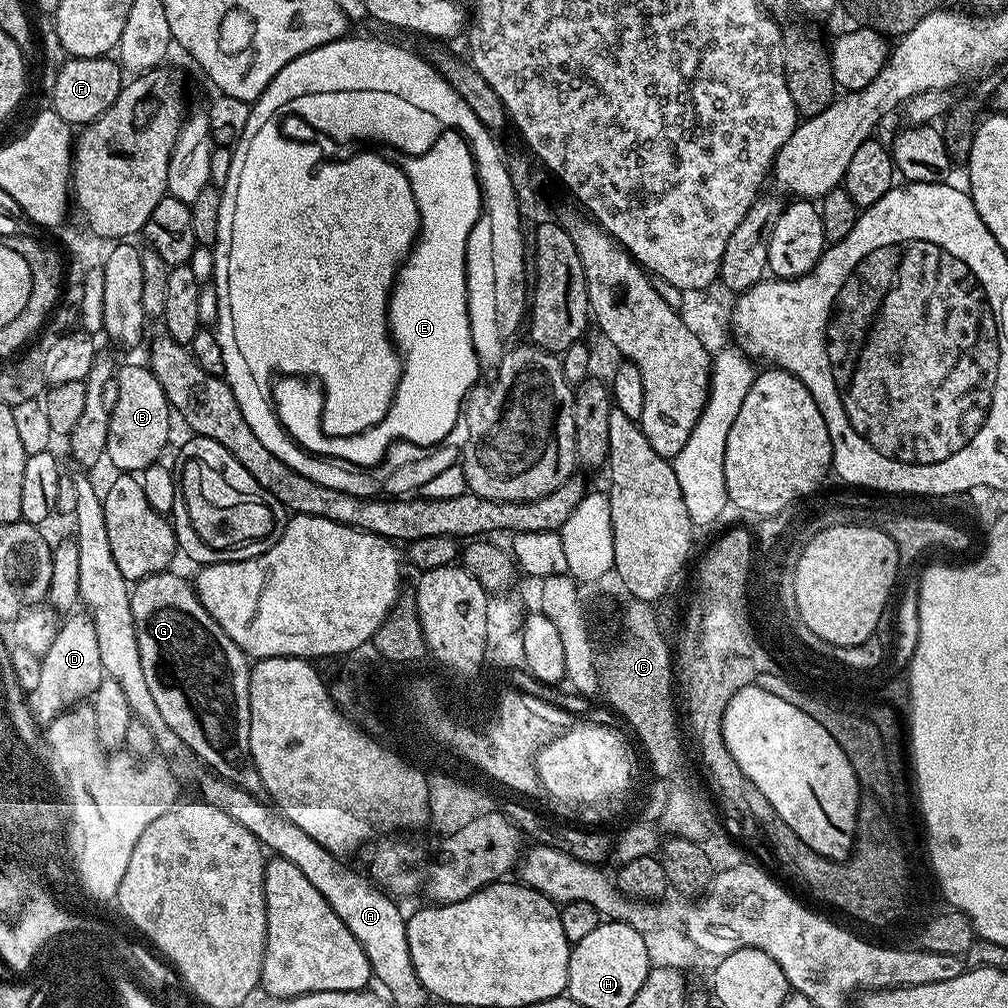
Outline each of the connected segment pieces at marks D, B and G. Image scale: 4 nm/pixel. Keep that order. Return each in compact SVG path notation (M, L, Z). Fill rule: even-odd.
M80 610L75 614L65 615L63 620L64 625L61 623L57 627L56 637L42 655L38 688L30 693L28 700L34 718L41 726L52 724L54 718L58 718L69 708L75 708L81 702L87 701L106 678L102 662L99 661L98 641L92 617L87 611Z
M128 364L119 369L114 381L114 399L110 404L110 430L107 432L105 459L120 474L139 474L157 463L168 444L170 405L151 367Z
M169 570L159 572L153 576L148 576L144 580L135 581L134 587L131 589L132 594L132 613L134 614L134 634L138 640L138 658L142 658L142 674L146 678L146 686L150 690L150 695L154 698L154 703L158 705L158 714L162 714L162 722L166 722L166 726L170 726L170 730L174 730L174 734L178 734L178 738L182 738L182 742L192 752L192 755L200 761L201 765L208 764L213 773L221 780L229 780L234 786L238 786L242 790L246 790L246 794L250 794L250 798L258 798L258 802L262 804L272 804L270 794L266 790L266 786L262 782L262 778L258 774L258 770L254 766L254 758L250 750L250 671L249 657L245 656L244 651L234 643L226 634L226 630L222 630L222 626L218 626L218 622L206 610L206 606L202 606L202 602L196 596L195 587L191 583L188 584L180 576L175 576L175 571Z

